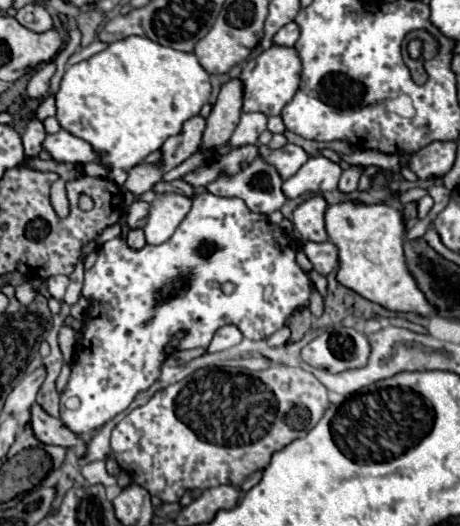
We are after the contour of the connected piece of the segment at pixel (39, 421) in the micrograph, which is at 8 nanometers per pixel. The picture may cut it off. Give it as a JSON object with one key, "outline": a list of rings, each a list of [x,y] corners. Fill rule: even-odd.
{"outline":[[[34,403],[30,407],[30,421],[32,421],[32,429],[34,435],[48,445],[62,445],[66,449],[72,449],[78,457],[84,455],[86,451],[86,441],[82,441],[80,437],[76,437],[72,431],[66,431],[66,427],[62,427],[62,421],[48,415],[38,403]]]}

